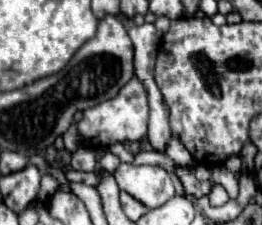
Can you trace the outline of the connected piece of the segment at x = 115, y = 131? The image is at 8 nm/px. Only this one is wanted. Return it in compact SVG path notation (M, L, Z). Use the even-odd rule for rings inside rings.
M132 78L116 98L100 102L98 106L92 106L82 112L82 120L78 122L78 130L82 134L84 144L110 144L110 142L124 142L124 140L142 140L148 130L148 100L146 90L140 80Z

